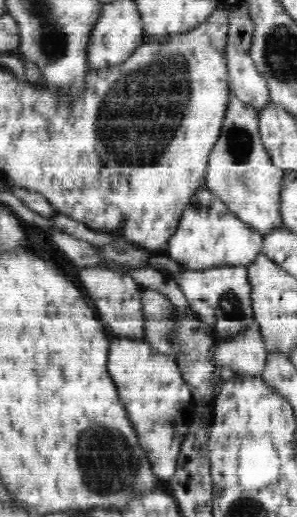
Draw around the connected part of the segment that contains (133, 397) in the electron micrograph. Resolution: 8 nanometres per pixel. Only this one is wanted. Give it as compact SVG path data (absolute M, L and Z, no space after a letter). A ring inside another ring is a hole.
M116 337L110 343L108 371L112 375L120 400L138 434L154 476L161 482L173 478L178 470L182 441L190 432L194 403L188 385L172 356L152 351L144 339Z

